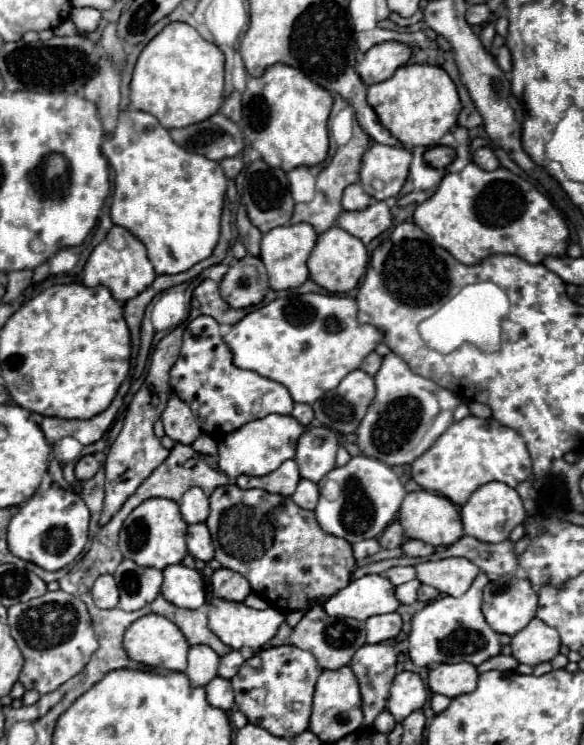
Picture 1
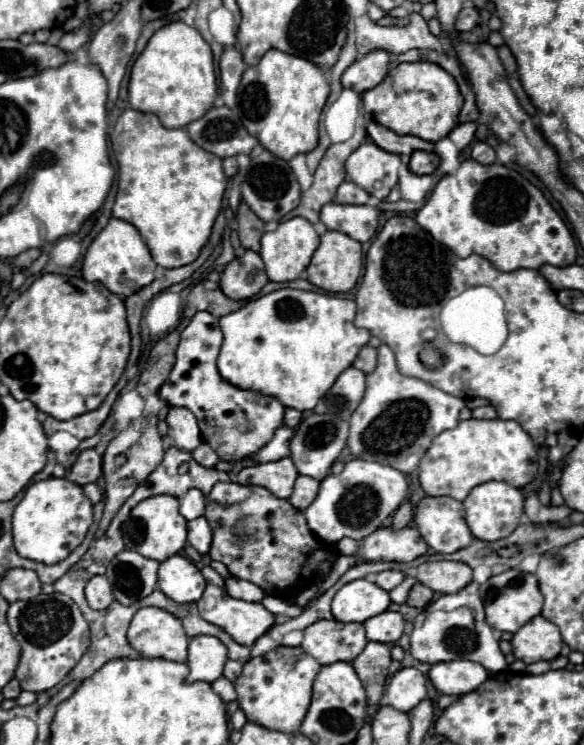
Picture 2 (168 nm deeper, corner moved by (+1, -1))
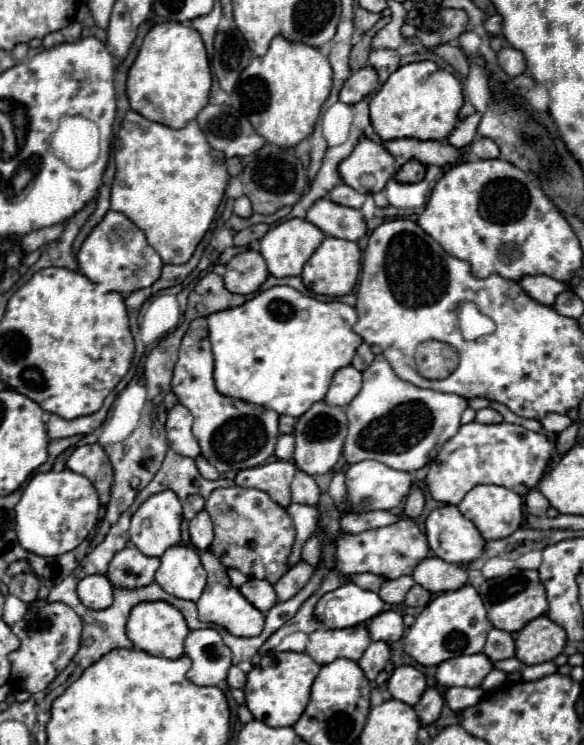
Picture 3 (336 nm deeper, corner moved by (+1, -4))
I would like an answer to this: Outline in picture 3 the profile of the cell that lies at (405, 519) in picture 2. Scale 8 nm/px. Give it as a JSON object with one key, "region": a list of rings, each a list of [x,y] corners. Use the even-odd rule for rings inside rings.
{"region":[[[414,485],[410,495],[408,495],[408,499],[406,499],[404,513],[406,513],[406,517],[416,519],[422,513],[422,509],[424,509],[424,491],[418,485]]]}

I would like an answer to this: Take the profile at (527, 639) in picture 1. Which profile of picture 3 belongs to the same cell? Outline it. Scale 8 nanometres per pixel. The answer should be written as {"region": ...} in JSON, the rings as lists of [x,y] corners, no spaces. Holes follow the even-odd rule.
{"region":[[[546,615],[528,623],[516,637],[516,657],[524,665],[556,659],[566,645],[566,631]]]}

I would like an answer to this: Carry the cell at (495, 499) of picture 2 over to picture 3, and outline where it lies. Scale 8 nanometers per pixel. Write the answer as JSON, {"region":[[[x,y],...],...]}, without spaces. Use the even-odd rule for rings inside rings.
{"region":[[[476,485],[458,505],[486,541],[512,535],[522,525],[522,507],[518,493],[498,485]]]}

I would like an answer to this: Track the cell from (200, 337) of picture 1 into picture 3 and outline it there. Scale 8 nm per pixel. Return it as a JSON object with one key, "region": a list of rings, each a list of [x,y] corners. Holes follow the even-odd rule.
{"region":[[[200,317],[190,323],[190,329],[182,339],[180,357],[174,367],[174,379],[172,379],[172,391],[176,393],[178,401],[194,415],[192,433],[200,443],[200,455],[210,465],[214,465],[218,473],[240,471],[266,463],[274,455],[274,445],[280,435],[278,431],[280,415],[266,407],[220,395],[214,387],[212,369],[214,369],[214,357],[208,339],[208,325],[206,319]]]}

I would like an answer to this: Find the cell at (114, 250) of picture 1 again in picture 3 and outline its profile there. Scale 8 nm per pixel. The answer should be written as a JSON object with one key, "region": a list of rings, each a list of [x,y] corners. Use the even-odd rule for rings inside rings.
{"region":[[[108,211],[104,219],[92,229],[92,233],[82,243],[78,255],[80,271],[92,281],[104,285],[108,291],[118,293],[132,293],[136,289],[150,287],[162,271],[162,259],[160,255],[148,245],[146,235],[142,229],[138,229],[124,213]]]}

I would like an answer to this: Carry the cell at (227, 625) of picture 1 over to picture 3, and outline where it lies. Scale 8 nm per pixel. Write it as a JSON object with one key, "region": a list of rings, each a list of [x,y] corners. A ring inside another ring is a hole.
{"region":[[[202,551],[200,553],[200,559],[202,559],[202,565],[204,569],[208,571],[208,583],[198,599],[198,613],[200,613],[200,621],[206,621],[206,623],[216,623],[216,625],[222,625],[224,629],[228,629],[232,635],[238,635],[238,637],[256,637],[260,635],[262,627],[264,627],[264,613],[258,611],[252,603],[248,603],[244,599],[244,595],[240,593],[238,587],[234,587],[230,583],[230,577],[228,577],[228,567],[224,567],[224,563],[220,563],[220,559],[216,559],[216,555],[212,555],[212,551]]]}

